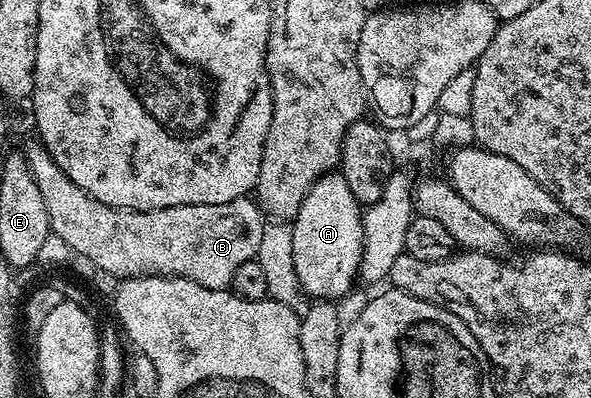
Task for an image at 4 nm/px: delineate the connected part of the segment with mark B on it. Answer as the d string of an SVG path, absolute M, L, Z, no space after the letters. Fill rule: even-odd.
M34 143L25 149L27 166L37 183L37 191L41 191L41 199L45 199L45 211L49 215L52 233L56 233L65 243L69 243L72 254L91 261L94 267L112 272L118 279L129 277L188 277L191 281L201 283L201 287L210 289L226 289L233 279L233 271L241 267L241 263L256 260L259 244L265 224L265 214L250 196L233 199L233 203L217 203L216 205L186 205L185 207L169 207L168 209L150 209L142 213L136 209L118 209L109 207L93 195L81 191L51 156L42 144Z

